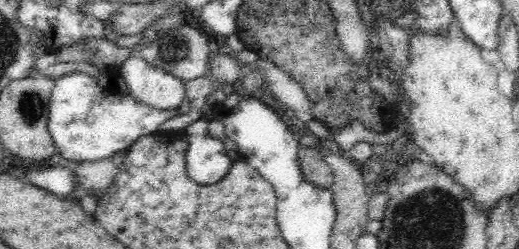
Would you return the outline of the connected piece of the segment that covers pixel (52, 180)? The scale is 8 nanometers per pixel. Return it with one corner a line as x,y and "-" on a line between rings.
61,166
31,169
27,171
27,179
37,187
55,193
57,197
67,197
75,189
74,172

